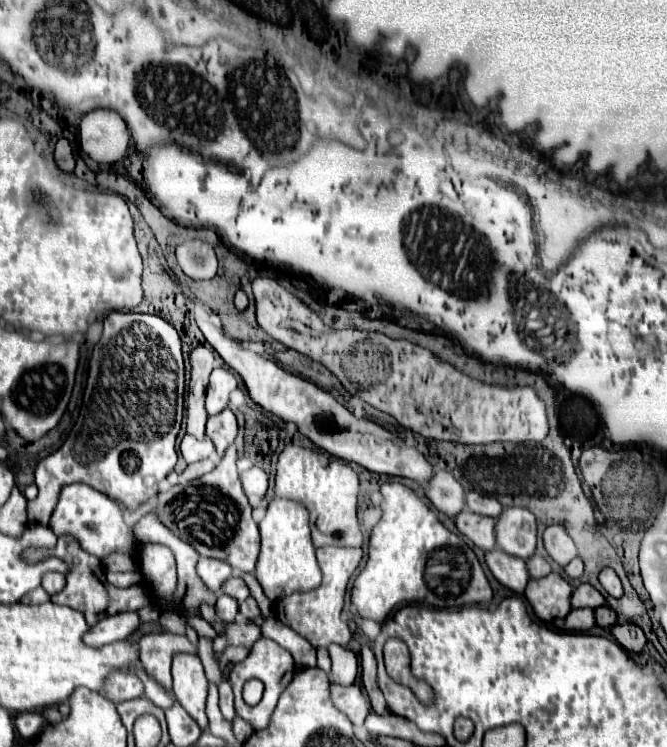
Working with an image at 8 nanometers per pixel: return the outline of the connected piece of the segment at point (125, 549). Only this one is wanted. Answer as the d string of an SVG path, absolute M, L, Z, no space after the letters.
M73 483L63 487L59 505L49 521L49 529L55 531L57 537L71 535L83 551L93 553L97 557L105 557L115 551L131 555L135 551L133 529L125 525L123 511L111 499L107 499L105 495L83 483Z

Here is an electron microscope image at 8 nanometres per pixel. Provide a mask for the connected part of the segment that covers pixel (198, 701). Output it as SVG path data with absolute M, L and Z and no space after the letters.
M177 655L173 659L173 693L183 709L197 721L201 731L209 727L205 715L205 699L207 699L209 681L203 673L203 665L199 657L193 655Z

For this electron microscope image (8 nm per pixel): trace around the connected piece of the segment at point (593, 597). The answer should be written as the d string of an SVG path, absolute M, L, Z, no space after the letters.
M589 583L577 585L573 595L571 595L571 607L575 607L575 609L579 609L579 607L591 607L591 609L595 609L595 607L599 607L603 603L605 603L603 595L595 587L591 587Z

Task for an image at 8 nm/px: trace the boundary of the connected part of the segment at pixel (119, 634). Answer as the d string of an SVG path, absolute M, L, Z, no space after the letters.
M117 613L113 617L101 619L97 625L93 625L85 635L83 641L91 647L103 647L107 643L115 643L131 635L139 627L139 615L137 613Z

